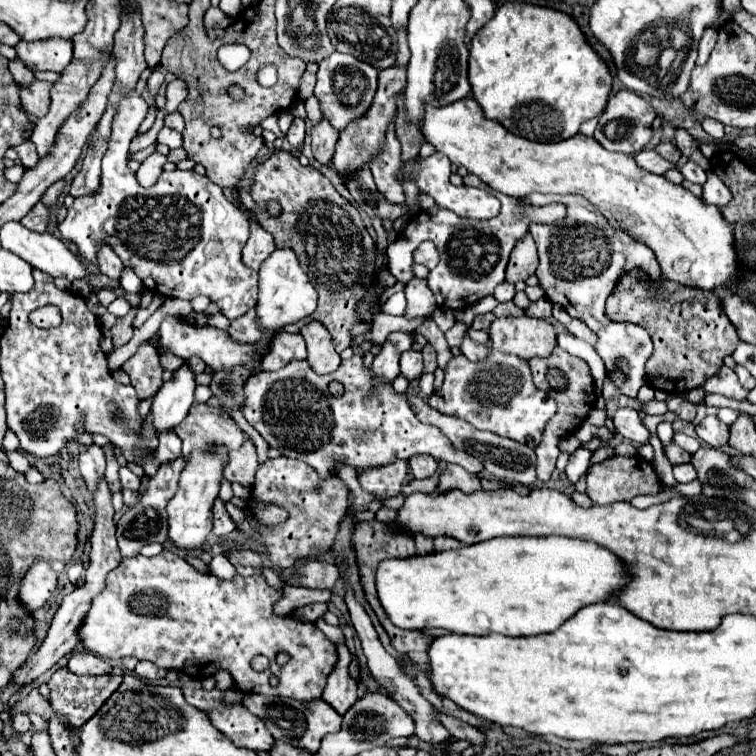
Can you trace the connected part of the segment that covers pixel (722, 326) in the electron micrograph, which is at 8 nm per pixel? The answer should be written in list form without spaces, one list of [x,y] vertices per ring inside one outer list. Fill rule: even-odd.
[[[630,271],[616,283],[612,295],[606,301],[606,317],[610,317],[612,321],[636,323],[650,333],[654,341],[654,353],[646,361],[646,379],[654,389],[666,391],[668,395],[684,395],[704,385],[706,379],[710,379],[720,371],[720,367],[724,365],[724,357],[732,355],[736,345],[740,343],[734,325],[728,321],[722,309],[722,299],[714,291],[686,287],[666,277],[662,277],[660,281],[652,281],[646,273],[634,275]]]

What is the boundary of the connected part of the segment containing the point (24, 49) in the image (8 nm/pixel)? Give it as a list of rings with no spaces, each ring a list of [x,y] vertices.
[[[60,37],[32,43],[20,41],[16,45],[16,53],[28,69],[60,73],[72,61],[72,41]]]

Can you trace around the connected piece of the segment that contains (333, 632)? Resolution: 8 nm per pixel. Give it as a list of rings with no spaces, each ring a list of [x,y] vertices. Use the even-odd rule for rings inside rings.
[[[319,617],[315,625],[323,632],[326,633],[326,637],[334,643],[334,645],[338,645],[338,643],[344,643],[344,633],[342,633],[342,629],[340,627],[332,627],[323,620],[323,617]]]

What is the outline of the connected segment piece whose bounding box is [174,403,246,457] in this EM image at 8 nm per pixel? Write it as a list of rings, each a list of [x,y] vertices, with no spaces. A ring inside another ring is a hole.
[[[194,403],[186,419],[174,429],[174,433],[184,443],[184,457],[188,457],[196,447],[210,449],[210,443],[226,445],[226,449],[232,451],[238,449],[246,439],[244,431],[238,429],[232,417],[206,403]]]

